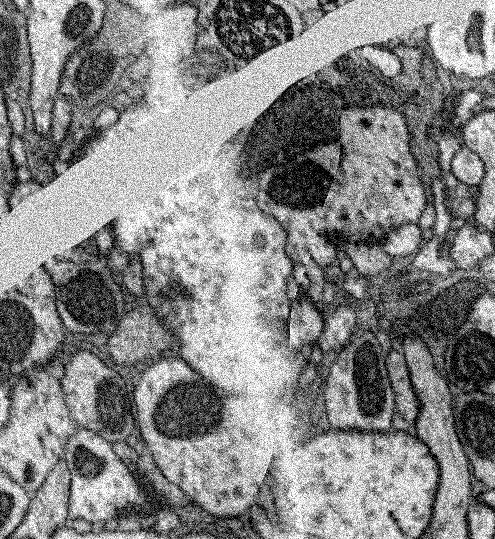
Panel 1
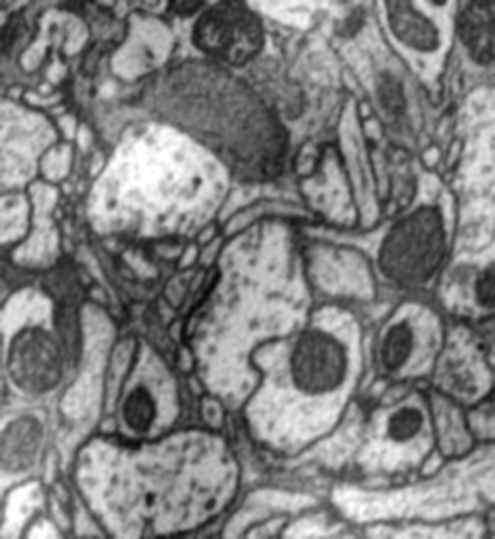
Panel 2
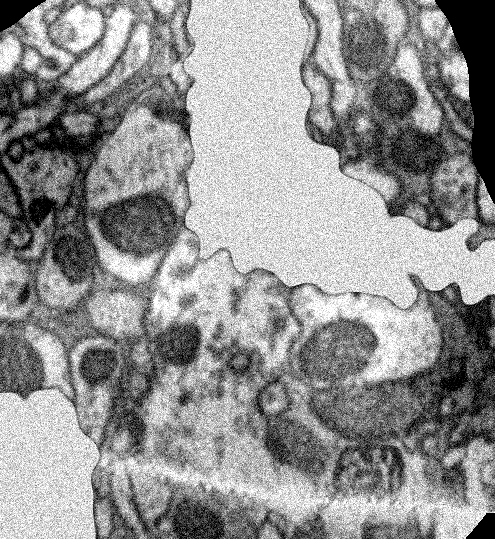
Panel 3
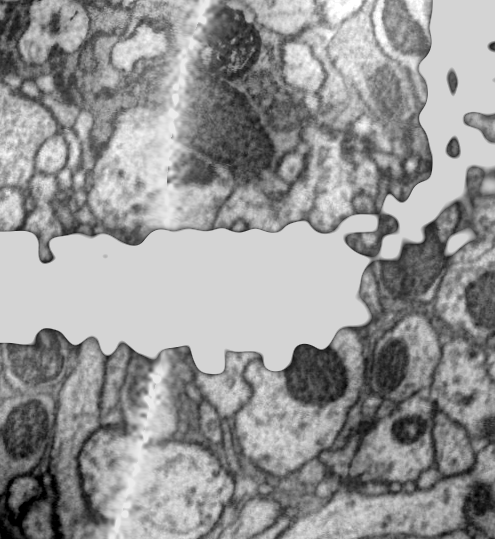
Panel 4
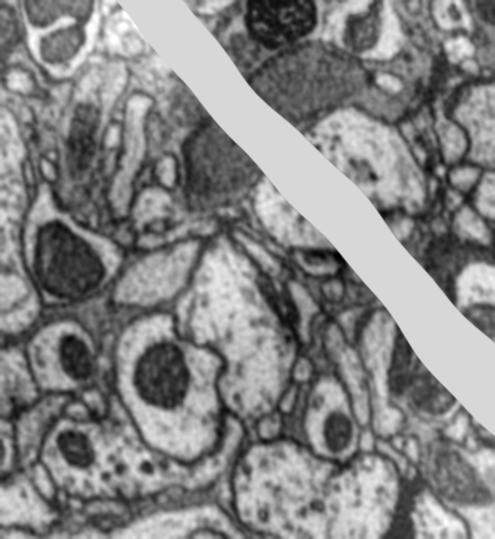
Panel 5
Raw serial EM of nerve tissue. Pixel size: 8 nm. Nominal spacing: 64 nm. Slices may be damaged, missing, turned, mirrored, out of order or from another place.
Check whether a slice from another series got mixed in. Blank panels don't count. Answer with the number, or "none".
none

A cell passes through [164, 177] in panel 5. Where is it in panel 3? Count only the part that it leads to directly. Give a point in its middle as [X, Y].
[274, 399]

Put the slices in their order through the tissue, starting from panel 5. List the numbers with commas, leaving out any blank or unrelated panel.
5, 2, 4, 1, 3

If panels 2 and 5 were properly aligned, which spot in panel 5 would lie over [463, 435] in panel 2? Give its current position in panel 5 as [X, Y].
[12, 454]

